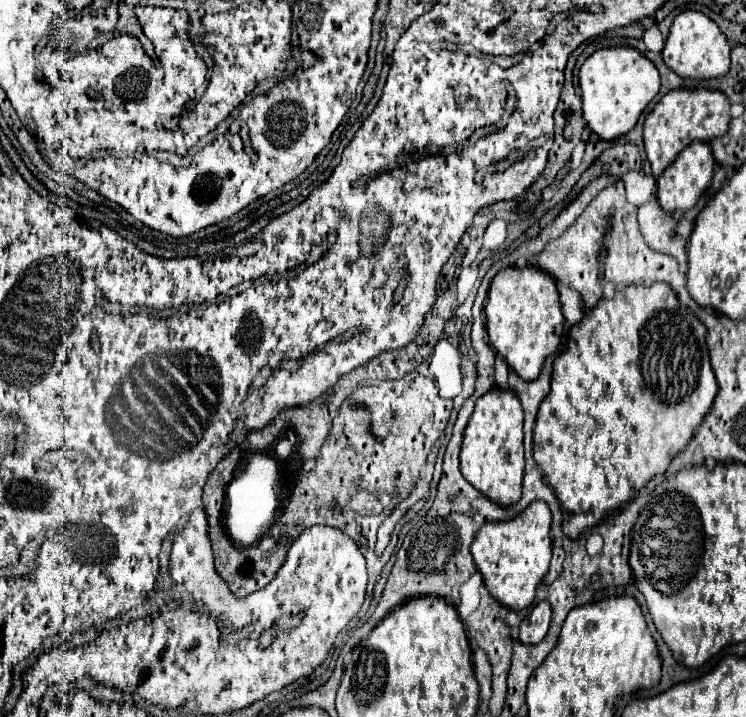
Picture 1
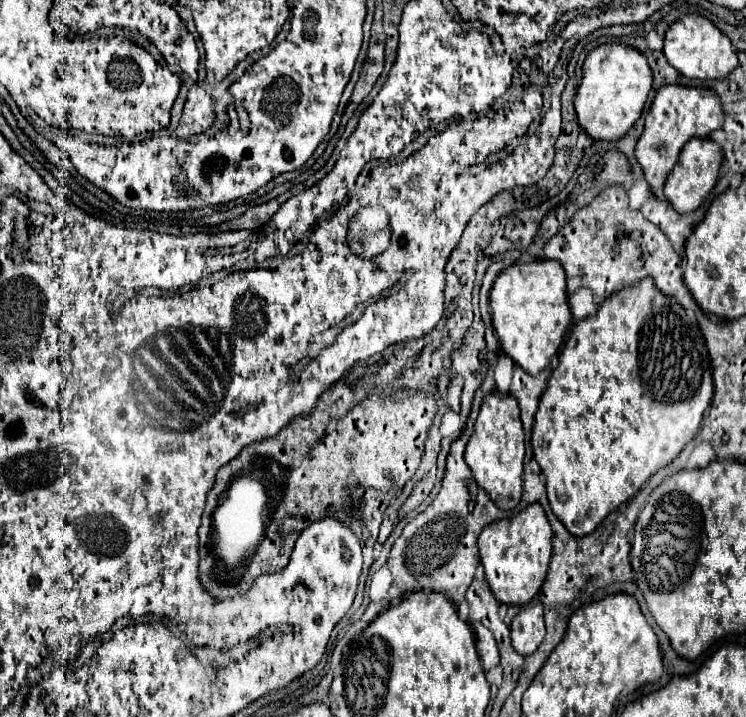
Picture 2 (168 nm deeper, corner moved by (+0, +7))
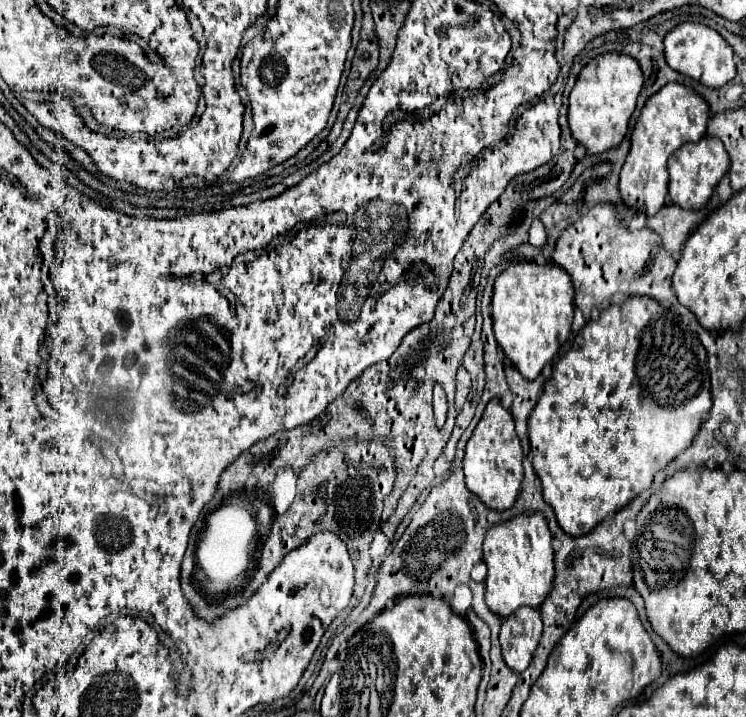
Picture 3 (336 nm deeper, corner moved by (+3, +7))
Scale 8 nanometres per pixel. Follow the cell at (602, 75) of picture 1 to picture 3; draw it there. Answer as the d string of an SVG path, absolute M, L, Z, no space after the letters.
M604 53L592 59L576 79L570 93L568 125L572 137L586 147L588 153L598 155L612 147L618 147L626 135L628 121L636 109L636 99L642 89L644 77L640 65L632 57L622 53Z

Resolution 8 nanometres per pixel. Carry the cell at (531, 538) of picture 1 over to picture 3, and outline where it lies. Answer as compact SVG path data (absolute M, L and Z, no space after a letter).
M524 513L520 517L514 517L512 521L504 521L496 527L492 527L484 539L484 561L488 565L486 575L486 605L500 617L512 615L516 609L528 605L528 607L540 607L544 599L548 597L554 581L554 551L552 551L552 535L548 531L548 523L542 513Z

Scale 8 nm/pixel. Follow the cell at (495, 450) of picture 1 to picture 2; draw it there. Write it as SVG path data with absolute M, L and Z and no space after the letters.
M491 391L483 397L483 405L479 409L473 435L465 449L465 463L473 471L475 481L489 493L489 497L501 509L517 507L523 491L523 427L519 417L519 405L513 395Z

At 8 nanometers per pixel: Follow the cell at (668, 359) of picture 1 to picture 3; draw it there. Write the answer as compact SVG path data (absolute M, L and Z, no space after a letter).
M628 297L622 307L610 305L598 319L588 321L574 337L570 351L556 363L528 419L532 465L560 527L568 535L580 537L646 491L654 475L690 447L710 407L706 349L678 313L650 297Z

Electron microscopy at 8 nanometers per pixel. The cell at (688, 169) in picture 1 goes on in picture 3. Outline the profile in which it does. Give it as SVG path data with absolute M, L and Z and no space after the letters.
M702 137L698 143L684 143L676 153L672 153L668 161L670 171L670 199L674 205L680 205L682 209L702 209L706 201L712 197L718 181L726 175L730 167L728 153L724 149L724 143L718 137Z

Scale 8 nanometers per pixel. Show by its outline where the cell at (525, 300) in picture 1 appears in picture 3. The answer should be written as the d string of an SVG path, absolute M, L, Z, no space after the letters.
M512 263L494 283L494 333L504 355L528 379L536 379L546 363L568 343L574 319L574 287L564 269L552 263Z

